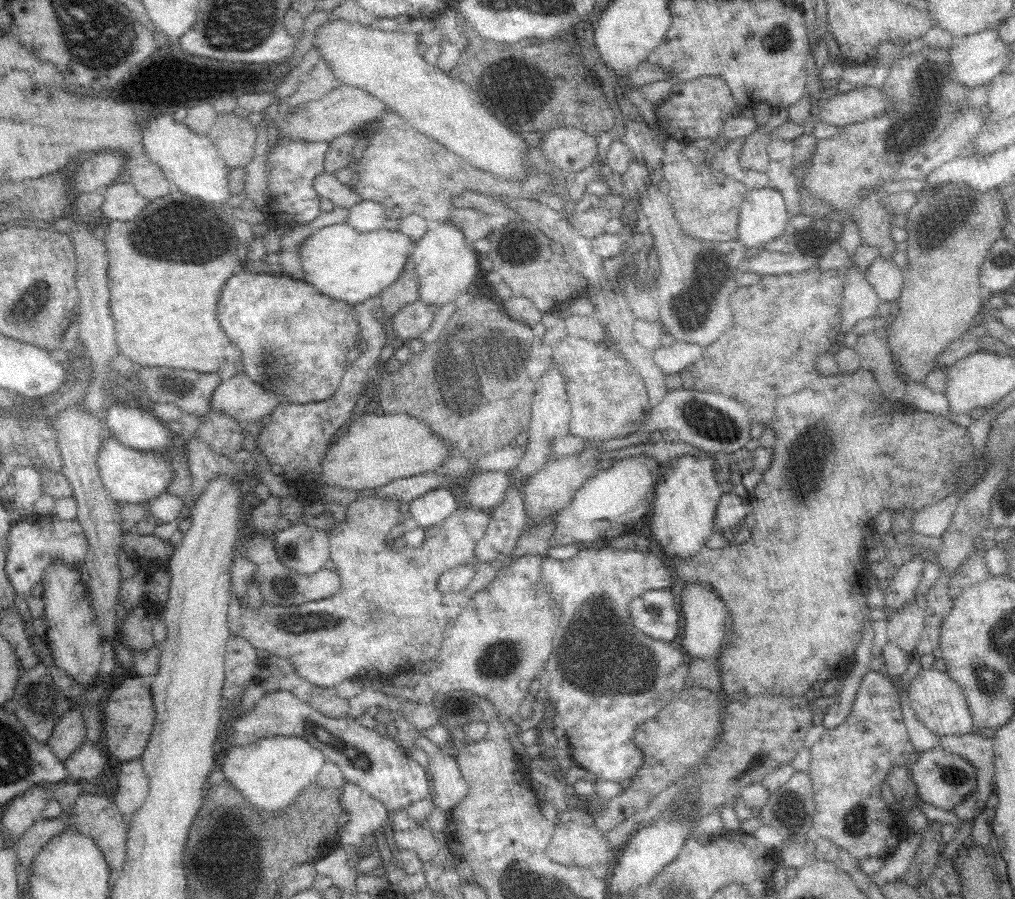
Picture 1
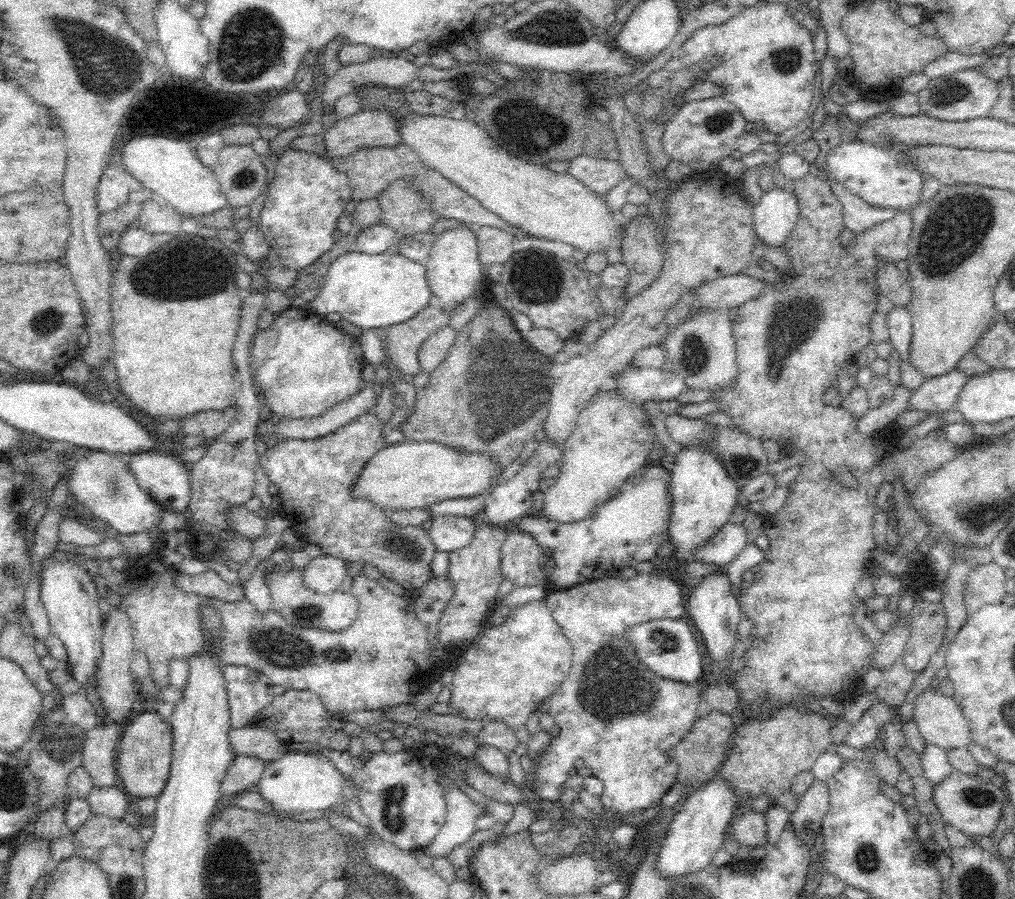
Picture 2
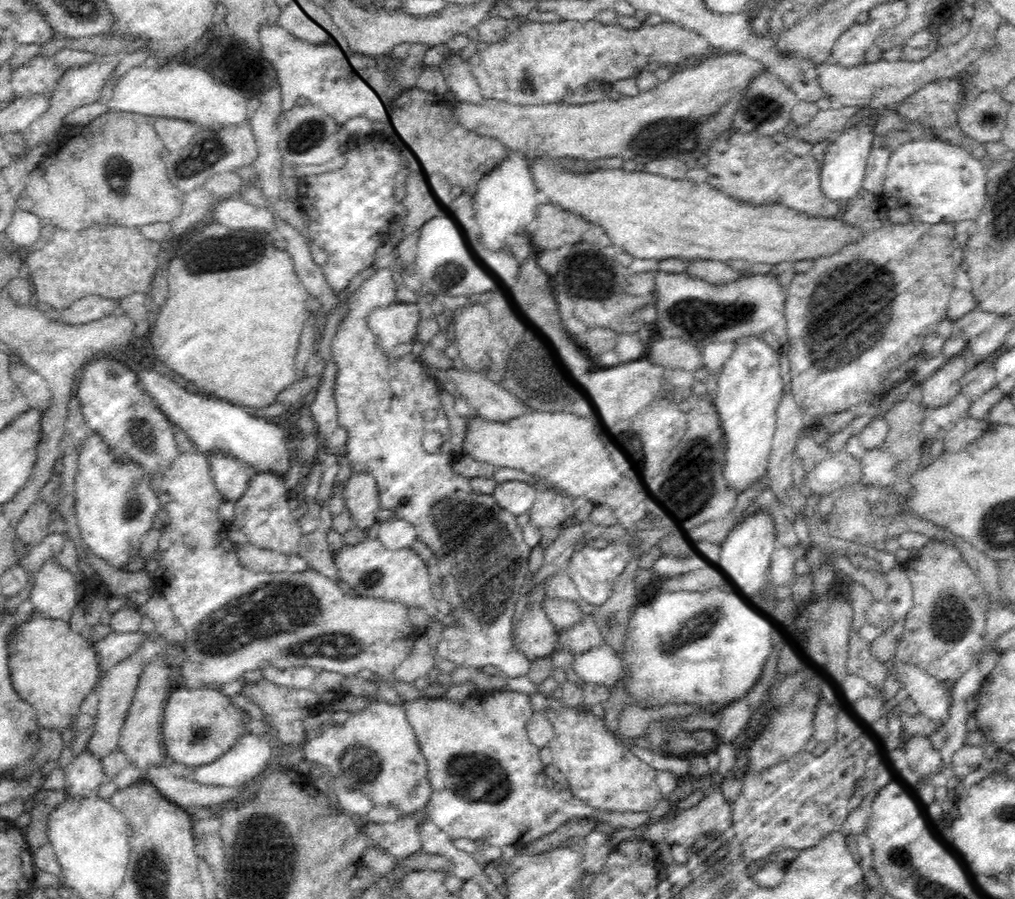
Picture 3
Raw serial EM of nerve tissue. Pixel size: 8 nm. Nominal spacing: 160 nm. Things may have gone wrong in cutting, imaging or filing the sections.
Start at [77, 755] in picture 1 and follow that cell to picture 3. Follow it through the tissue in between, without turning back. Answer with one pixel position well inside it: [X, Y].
[181, 790]

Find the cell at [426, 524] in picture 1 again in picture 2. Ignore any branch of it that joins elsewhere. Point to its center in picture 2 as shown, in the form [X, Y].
[449, 533]

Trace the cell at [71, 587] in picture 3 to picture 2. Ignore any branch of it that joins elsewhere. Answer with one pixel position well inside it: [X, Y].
[12, 643]

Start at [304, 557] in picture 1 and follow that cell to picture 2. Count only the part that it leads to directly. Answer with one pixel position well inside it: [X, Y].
[325, 573]

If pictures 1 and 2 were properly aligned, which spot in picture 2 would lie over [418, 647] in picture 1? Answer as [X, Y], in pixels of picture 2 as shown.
[430, 680]

